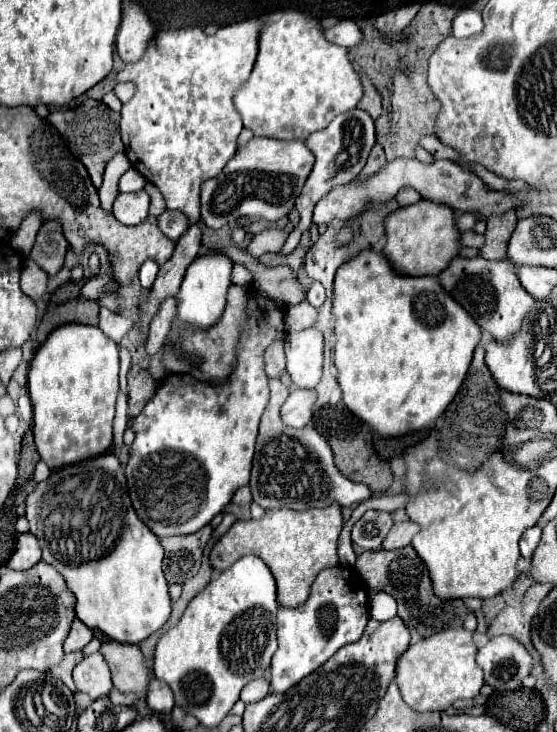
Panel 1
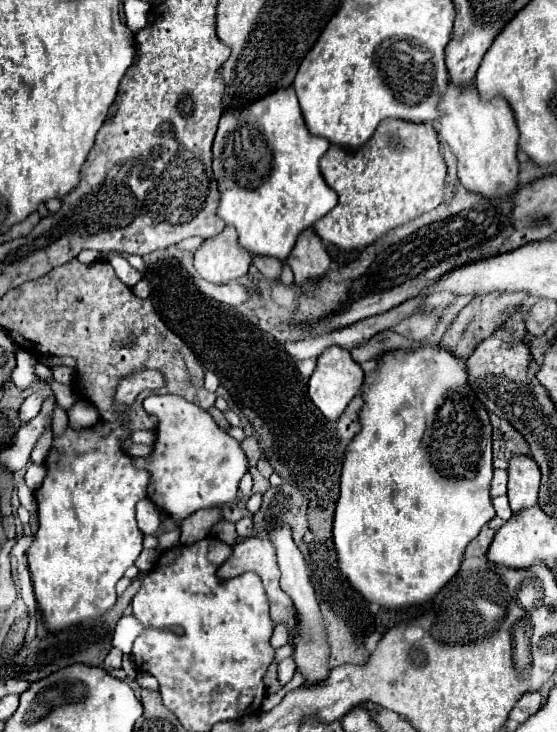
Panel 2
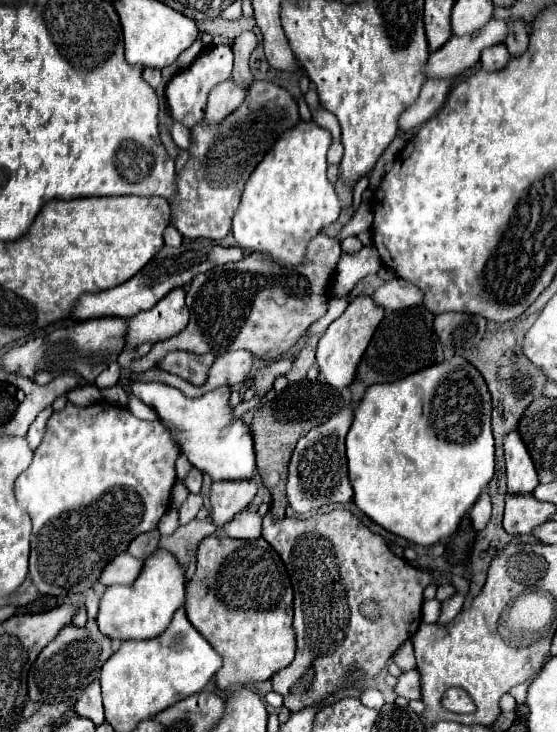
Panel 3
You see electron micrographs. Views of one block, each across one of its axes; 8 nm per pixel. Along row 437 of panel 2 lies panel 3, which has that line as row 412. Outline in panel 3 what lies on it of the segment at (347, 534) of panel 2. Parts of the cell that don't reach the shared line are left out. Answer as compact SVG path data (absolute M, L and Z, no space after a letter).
M460 356L424 368L404 380L368 388L354 412L354 422L346 436L348 476L354 488L354 504L384 530L420 546L432 546L454 534L460 520L476 504L494 476L490 412L490 392L482 374Z

